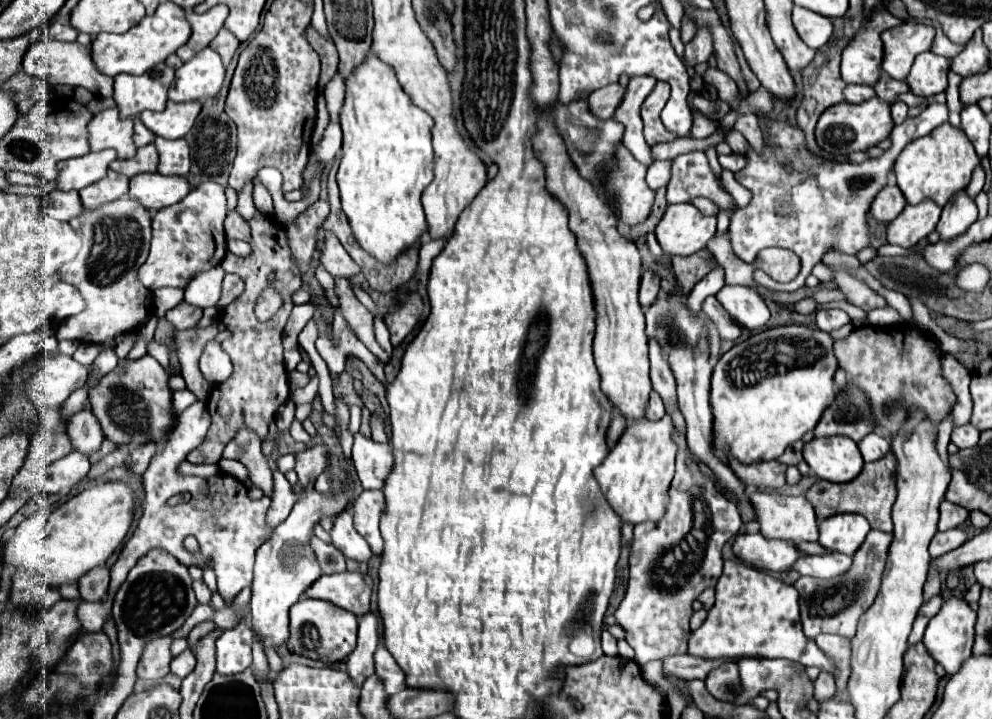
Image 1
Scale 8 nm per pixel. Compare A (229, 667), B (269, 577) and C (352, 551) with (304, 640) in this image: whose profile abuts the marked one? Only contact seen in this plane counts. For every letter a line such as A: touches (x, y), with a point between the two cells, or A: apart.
A: apart
B: touches (289, 621)
C: apart

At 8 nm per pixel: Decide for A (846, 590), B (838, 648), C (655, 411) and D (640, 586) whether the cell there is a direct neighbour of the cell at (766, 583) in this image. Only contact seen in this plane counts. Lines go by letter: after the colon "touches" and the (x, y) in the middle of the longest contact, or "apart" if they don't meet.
A: touches (799, 613)
B: touches (827, 654)
C: apart
D: touches (720, 574)

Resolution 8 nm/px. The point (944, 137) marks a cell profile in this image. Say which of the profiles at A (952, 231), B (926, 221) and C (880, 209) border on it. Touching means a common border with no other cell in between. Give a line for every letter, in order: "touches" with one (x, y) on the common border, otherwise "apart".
A: touches (952, 197)
B: touches (925, 199)
C: touches (902, 192)

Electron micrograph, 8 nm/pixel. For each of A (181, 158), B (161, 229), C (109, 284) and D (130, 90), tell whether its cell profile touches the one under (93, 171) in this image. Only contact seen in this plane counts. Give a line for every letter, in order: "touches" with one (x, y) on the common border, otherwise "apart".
A: apart
B: apart
C: apart
D: apart

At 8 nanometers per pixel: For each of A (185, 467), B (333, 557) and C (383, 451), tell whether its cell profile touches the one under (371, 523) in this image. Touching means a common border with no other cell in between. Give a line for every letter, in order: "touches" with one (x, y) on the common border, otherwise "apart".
A: apart
B: apart
C: touches (372, 489)

